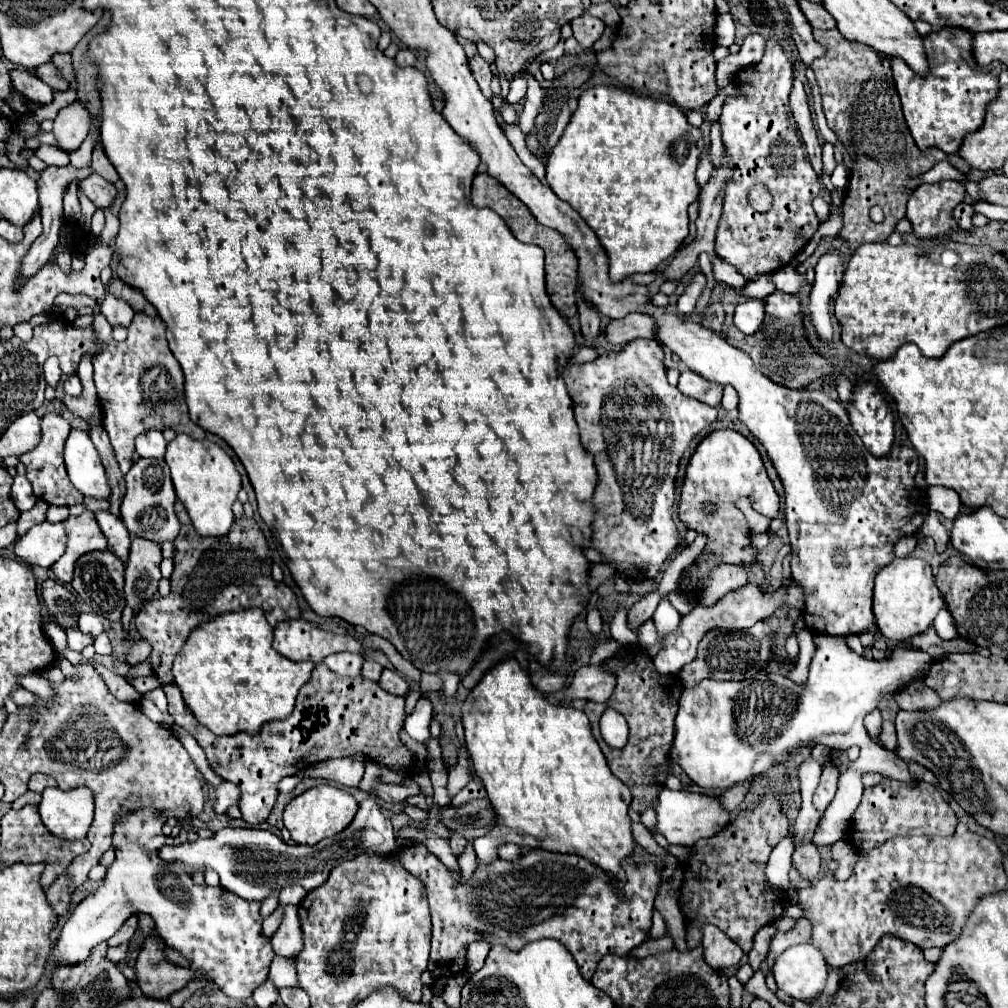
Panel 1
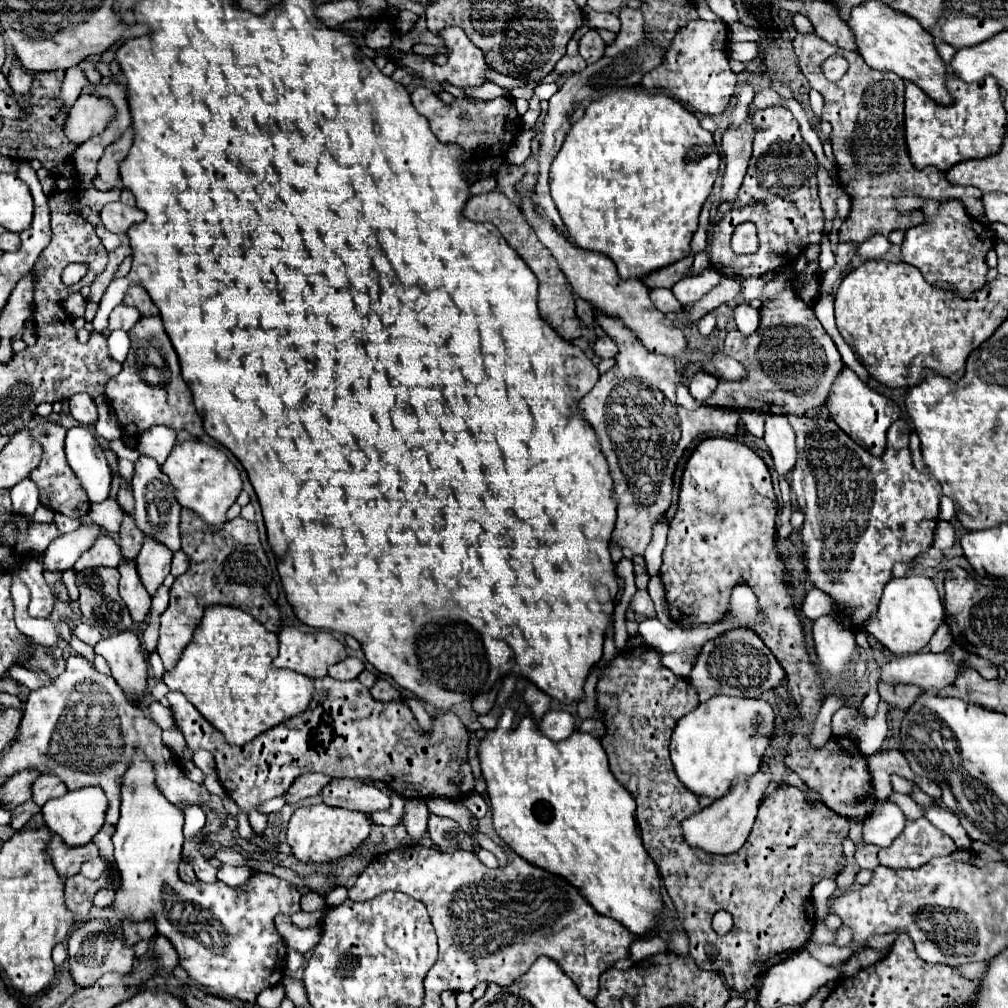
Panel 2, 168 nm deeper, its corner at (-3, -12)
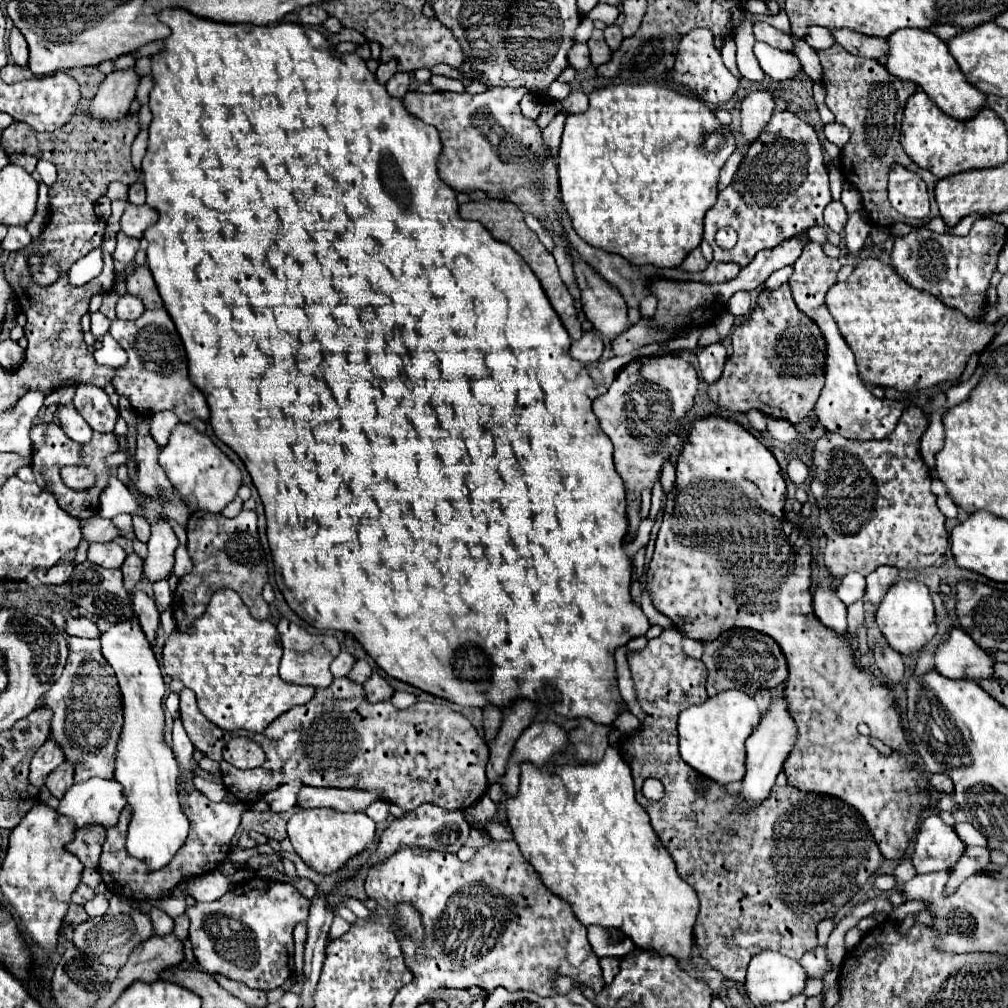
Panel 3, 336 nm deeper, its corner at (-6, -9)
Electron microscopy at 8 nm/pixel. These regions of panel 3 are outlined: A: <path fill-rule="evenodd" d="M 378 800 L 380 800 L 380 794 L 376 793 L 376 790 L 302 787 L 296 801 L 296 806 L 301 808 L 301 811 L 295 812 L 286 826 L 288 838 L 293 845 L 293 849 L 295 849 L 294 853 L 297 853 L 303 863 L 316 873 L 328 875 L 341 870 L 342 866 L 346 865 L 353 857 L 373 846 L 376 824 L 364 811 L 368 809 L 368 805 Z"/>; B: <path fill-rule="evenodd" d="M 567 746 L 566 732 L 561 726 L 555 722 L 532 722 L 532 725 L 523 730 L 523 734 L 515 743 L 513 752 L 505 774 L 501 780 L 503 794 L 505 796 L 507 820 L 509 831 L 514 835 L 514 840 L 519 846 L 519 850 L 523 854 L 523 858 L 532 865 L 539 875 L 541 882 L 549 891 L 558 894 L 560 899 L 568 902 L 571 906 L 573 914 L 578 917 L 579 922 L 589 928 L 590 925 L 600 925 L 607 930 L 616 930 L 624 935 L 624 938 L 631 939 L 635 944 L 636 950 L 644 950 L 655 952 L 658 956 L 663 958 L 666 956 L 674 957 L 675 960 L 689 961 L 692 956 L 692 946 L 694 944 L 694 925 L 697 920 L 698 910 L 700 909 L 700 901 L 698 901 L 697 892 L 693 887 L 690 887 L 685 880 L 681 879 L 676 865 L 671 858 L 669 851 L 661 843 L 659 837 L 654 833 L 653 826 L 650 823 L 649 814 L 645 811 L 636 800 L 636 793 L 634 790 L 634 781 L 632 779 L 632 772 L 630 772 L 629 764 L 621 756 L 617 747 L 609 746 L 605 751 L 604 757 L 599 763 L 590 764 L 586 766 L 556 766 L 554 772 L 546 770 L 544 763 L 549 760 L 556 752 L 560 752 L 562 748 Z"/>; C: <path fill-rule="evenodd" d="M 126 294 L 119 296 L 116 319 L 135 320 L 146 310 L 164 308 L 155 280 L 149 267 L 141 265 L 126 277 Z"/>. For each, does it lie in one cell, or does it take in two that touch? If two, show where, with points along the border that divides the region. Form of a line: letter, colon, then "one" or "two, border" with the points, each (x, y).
A: two, border (301, 808), (327, 807), (341, 811), (363, 812)
B: two, border (543, 767), (531, 762), (523, 763), (519, 767), (517, 792), (505, 798)
C: two, border (126, 293), (128, 292), (136, 296), (143, 303), (145, 310)

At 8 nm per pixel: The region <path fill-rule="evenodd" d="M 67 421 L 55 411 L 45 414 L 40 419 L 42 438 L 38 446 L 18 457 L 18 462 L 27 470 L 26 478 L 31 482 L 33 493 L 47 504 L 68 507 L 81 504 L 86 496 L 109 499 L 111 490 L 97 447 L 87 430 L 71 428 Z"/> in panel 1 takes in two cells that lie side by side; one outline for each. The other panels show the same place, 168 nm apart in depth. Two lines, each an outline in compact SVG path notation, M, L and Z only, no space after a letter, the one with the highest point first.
M52 411L40 419L42 438L34 450L18 457L18 462L27 470L26 478L31 482L33 493L38 500L43 500L50 505L71 506L81 504L84 500L83 493L79 492L70 481L64 461L64 446L71 426L61 413Z
M71 429L64 446L64 461L70 481L83 497L109 499L107 475L87 430Z

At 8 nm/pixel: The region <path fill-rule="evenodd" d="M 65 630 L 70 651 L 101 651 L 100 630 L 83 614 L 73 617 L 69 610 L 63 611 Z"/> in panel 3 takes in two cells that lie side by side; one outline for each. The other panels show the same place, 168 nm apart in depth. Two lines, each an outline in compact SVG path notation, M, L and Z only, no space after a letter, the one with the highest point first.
M64 610L63 617L65 619L64 632L66 632L67 637L100 638L100 630L97 628L97 625L92 620L83 616L82 613L73 617L69 610Z
M69 636L68 637L68 647L70 651L80 652L80 651L101 651L101 639L91 639L91 638L84 638L84 637L75 637Z

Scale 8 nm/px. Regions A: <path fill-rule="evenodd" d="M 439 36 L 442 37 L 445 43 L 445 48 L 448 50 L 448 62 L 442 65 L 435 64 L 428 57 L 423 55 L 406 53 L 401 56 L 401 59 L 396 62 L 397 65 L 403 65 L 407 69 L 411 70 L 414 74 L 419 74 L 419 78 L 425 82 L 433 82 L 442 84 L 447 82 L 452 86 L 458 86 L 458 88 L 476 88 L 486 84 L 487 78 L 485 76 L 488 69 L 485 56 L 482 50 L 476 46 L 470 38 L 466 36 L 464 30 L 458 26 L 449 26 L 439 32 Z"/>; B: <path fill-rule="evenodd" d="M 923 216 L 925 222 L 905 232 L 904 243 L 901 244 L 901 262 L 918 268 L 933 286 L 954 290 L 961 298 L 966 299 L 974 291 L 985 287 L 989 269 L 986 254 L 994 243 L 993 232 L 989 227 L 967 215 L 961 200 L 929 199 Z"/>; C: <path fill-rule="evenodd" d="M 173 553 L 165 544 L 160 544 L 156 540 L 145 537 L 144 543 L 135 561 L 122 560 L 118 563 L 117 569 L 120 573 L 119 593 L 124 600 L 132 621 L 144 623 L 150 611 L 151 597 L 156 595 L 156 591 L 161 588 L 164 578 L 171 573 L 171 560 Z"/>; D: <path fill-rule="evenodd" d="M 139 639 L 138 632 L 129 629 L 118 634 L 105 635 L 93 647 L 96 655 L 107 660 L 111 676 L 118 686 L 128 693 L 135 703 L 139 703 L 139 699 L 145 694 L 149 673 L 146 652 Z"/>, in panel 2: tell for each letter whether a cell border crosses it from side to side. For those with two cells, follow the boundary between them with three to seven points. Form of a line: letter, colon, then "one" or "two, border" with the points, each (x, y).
A: one
B: one
C: two, border (135, 561), (134, 567), (138, 578), (151, 596)
D: one

